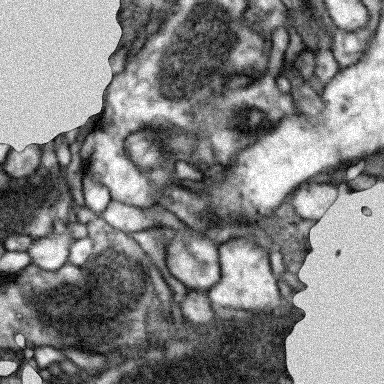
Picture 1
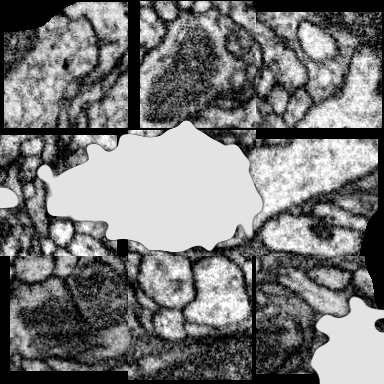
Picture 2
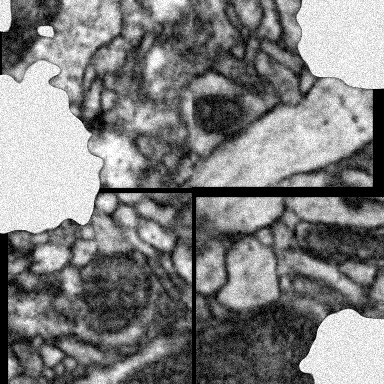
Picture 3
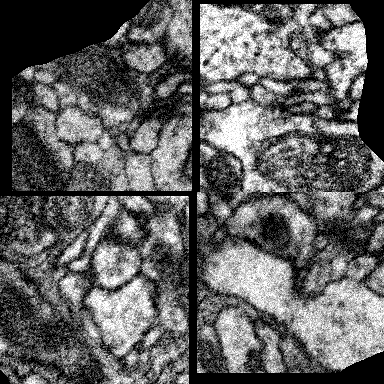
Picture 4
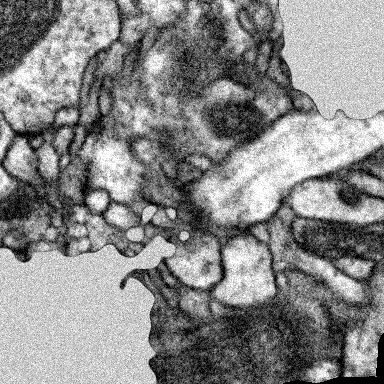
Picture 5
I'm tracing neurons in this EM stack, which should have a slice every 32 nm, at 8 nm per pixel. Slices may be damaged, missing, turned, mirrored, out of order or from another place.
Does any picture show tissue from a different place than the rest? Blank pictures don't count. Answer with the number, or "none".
none

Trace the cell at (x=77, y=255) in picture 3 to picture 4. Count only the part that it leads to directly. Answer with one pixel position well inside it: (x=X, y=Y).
(x=85, y=153)

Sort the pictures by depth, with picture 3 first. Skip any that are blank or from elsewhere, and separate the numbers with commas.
3, 5, 2, 1, 4

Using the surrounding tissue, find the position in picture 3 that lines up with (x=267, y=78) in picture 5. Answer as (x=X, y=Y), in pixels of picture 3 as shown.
(x=255, y=73)

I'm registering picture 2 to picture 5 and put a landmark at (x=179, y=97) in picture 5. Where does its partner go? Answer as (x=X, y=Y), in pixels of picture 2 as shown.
(x=165, y=122)

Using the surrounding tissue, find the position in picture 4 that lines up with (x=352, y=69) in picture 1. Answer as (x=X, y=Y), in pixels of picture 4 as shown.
(x=369, y=294)

